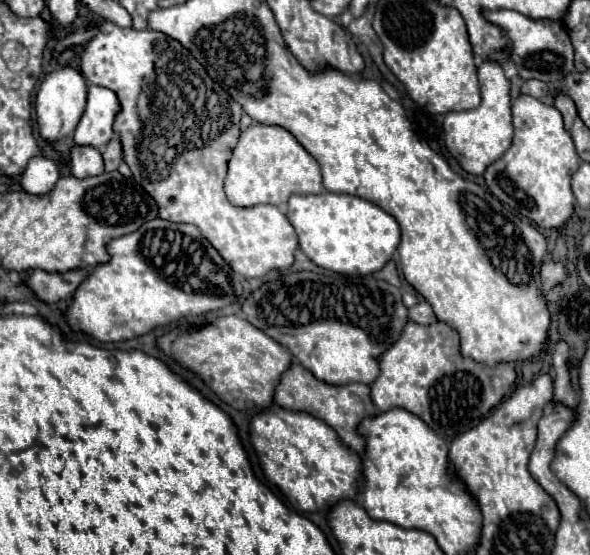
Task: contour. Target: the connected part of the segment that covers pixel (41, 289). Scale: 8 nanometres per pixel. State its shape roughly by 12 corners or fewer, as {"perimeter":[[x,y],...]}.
{"perimeter":[[35,269],[27,283],[41,301],[69,301],[87,269]]}

